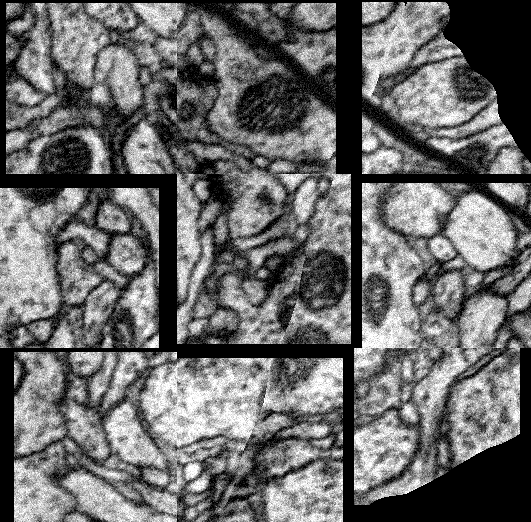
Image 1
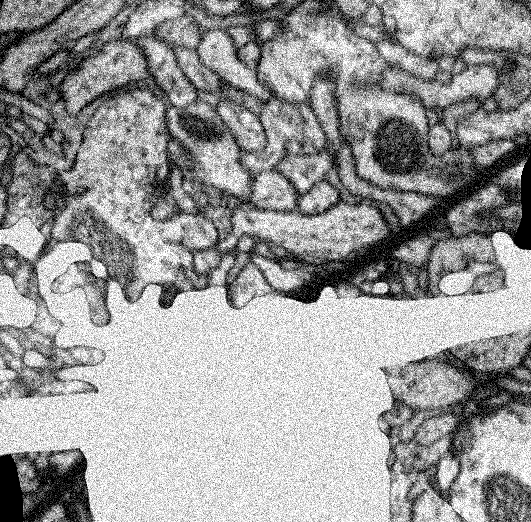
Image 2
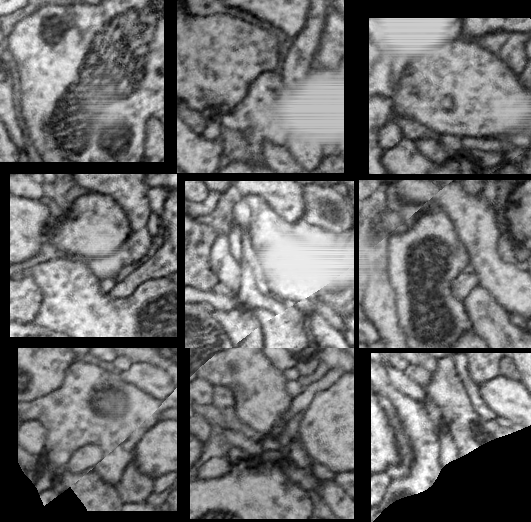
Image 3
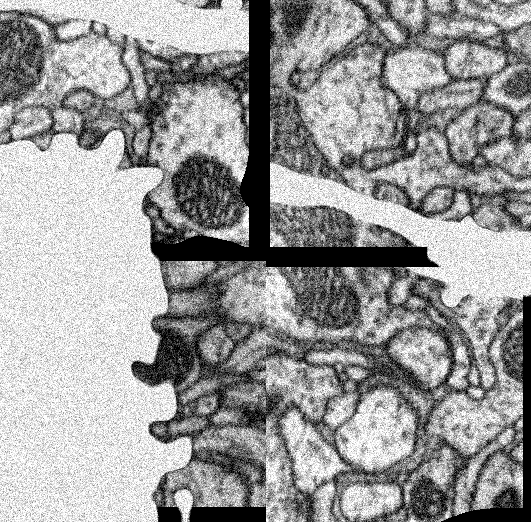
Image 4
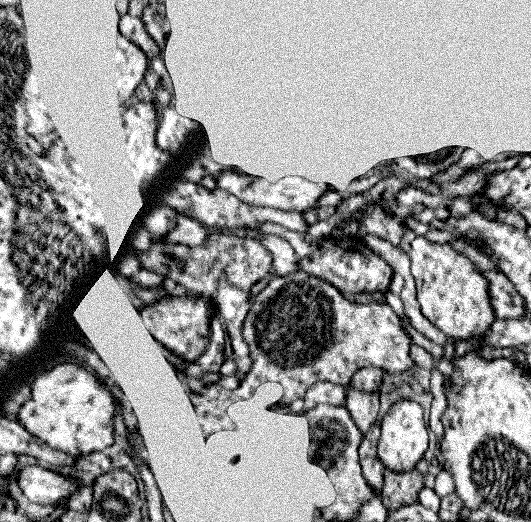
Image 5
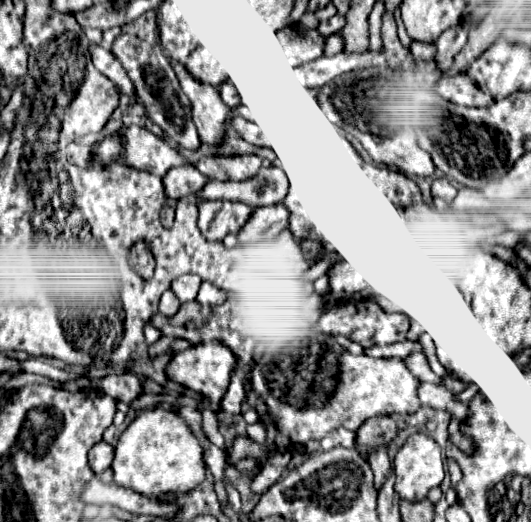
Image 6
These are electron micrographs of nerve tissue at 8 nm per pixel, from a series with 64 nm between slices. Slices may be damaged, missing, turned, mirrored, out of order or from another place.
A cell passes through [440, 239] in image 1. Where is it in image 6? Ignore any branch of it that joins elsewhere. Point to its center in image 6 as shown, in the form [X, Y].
[100, 457]

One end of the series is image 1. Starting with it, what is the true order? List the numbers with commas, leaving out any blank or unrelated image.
1, 2, 3, 4, 5, 6

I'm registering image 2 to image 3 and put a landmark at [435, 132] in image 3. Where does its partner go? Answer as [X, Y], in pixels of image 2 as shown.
[270, 15]

